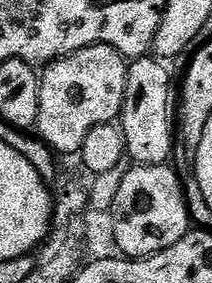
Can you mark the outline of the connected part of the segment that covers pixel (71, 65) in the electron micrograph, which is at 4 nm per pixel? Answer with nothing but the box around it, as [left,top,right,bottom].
[38,45,128,154]

